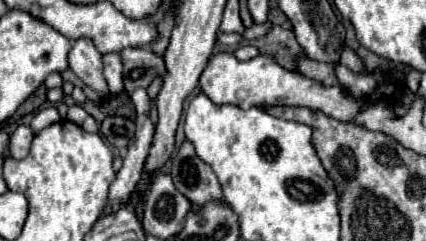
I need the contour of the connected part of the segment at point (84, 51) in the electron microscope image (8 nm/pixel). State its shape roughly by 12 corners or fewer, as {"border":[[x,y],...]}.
{"border":[[73,41],[71,71],[93,91],[109,95],[103,55],[91,41]]}

